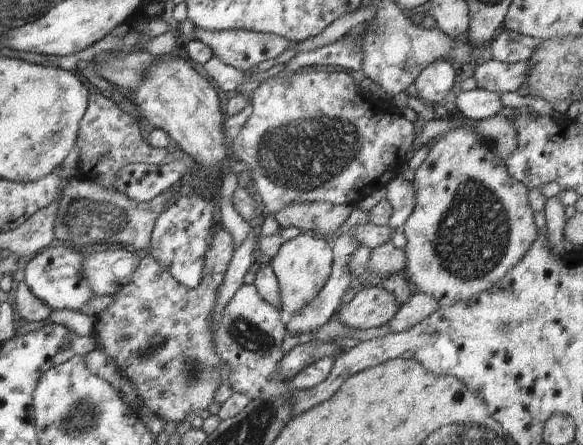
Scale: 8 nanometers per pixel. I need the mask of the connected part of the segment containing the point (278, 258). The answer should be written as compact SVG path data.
M302 232L297 237L284 241L270 266L278 281L280 307L285 318L300 314L323 289L332 272L333 250L327 240Z

